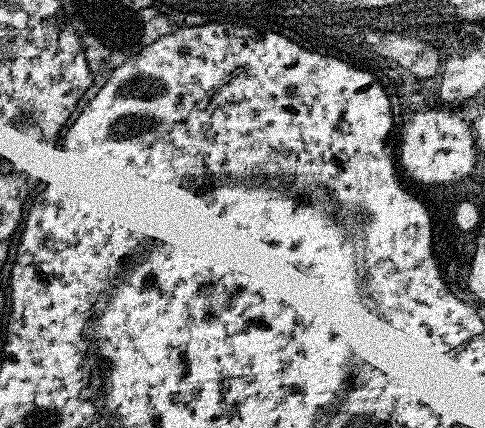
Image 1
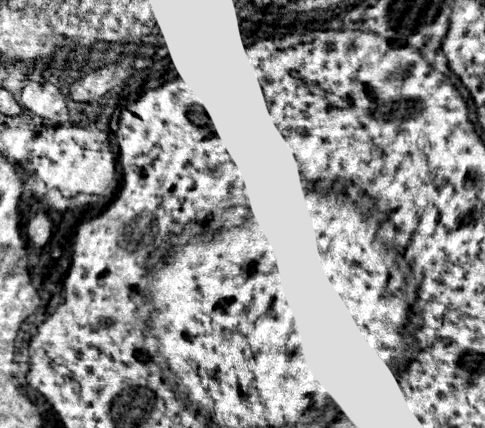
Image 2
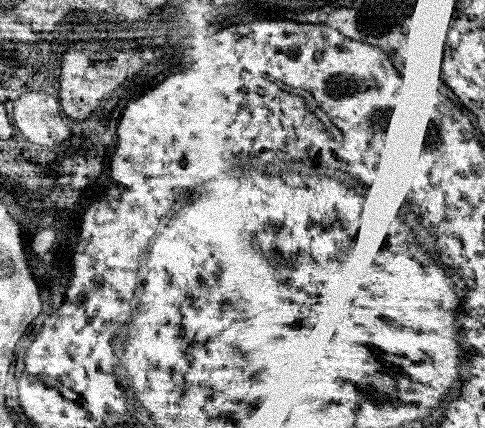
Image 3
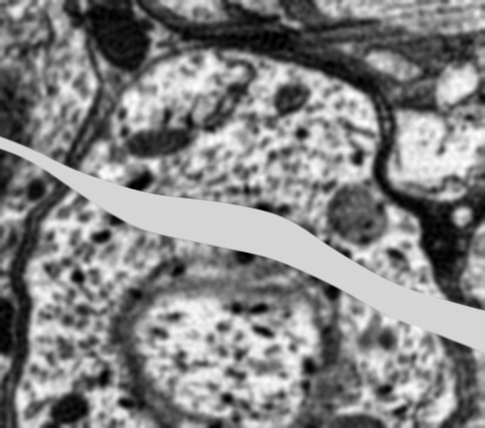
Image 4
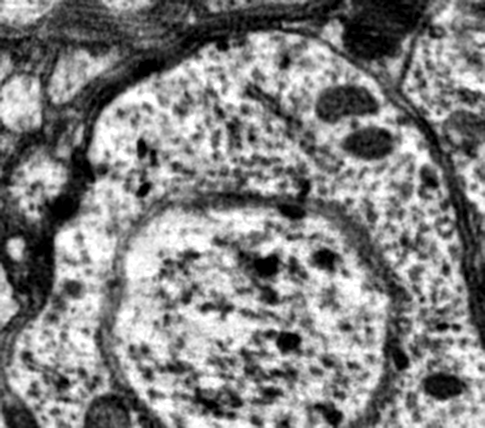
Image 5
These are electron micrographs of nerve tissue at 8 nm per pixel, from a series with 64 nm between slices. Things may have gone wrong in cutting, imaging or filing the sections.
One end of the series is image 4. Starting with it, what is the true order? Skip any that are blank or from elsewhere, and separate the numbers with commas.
4, 2, 1, 5, 3

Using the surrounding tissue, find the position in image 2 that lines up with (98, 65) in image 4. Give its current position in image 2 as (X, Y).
(436, 30)

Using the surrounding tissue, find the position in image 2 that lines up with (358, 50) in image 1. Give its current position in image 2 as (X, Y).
(129, 79)

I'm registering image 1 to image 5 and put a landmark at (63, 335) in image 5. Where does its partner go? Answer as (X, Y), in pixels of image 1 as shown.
(432, 316)

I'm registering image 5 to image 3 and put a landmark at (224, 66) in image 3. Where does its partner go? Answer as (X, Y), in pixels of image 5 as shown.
(210, 78)

